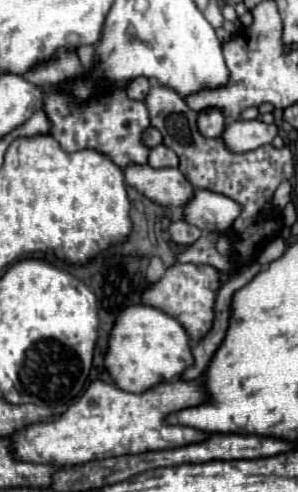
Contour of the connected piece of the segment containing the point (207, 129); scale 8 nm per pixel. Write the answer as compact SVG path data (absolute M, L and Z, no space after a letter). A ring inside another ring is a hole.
M203 109L197 119L197 127L205 137L221 137L225 131L225 115L221 109Z

